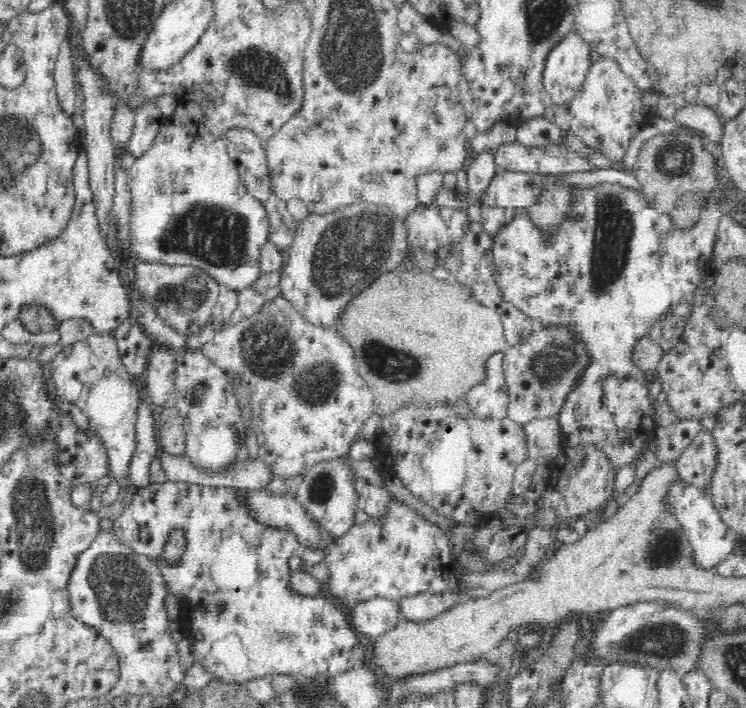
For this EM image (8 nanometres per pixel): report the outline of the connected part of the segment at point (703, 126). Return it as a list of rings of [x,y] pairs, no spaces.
[[[695,103],[686,104],[677,110],[673,119],[680,122],[686,131],[695,129],[701,133],[701,136],[707,139],[712,146],[724,138],[724,119],[721,118],[716,109],[708,106]]]

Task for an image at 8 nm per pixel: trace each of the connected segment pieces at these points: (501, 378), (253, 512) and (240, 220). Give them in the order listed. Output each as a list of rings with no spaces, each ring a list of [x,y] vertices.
[[[503,354],[492,358],[489,380],[466,396],[472,415],[482,420],[509,419],[509,390],[503,371]]]
[[[234,489],[234,499],[240,503],[240,507],[246,509],[246,515],[266,529],[284,529],[292,531],[302,546],[310,549],[328,550],[337,543],[338,535],[333,534],[314,518],[308,509],[297,499],[296,495],[280,495],[266,489]]]
[[[168,122],[161,128],[152,142],[152,146],[136,158],[135,163],[129,167],[130,188],[133,191],[133,216],[130,221],[131,249],[138,262],[152,265],[154,263],[168,266],[194,267],[205,270],[210,277],[221,287],[234,291],[242,291],[247,287],[256,286],[263,279],[259,263],[263,246],[269,241],[271,220],[265,206],[259,199],[249,193],[241,174],[238,172],[236,163],[230,158],[226,146],[219,137],[214,136],[202,123],[190,126],[190,146],[188,146],[188,128],[185,125],[173,125]]]

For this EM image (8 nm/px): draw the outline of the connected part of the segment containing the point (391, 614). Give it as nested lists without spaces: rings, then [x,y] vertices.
[[[373,597],[357,603],[353,606],[352,616],[355,630],[372,641],[392,630],[404,619],[400,599],[392,600],[384,597]]]

